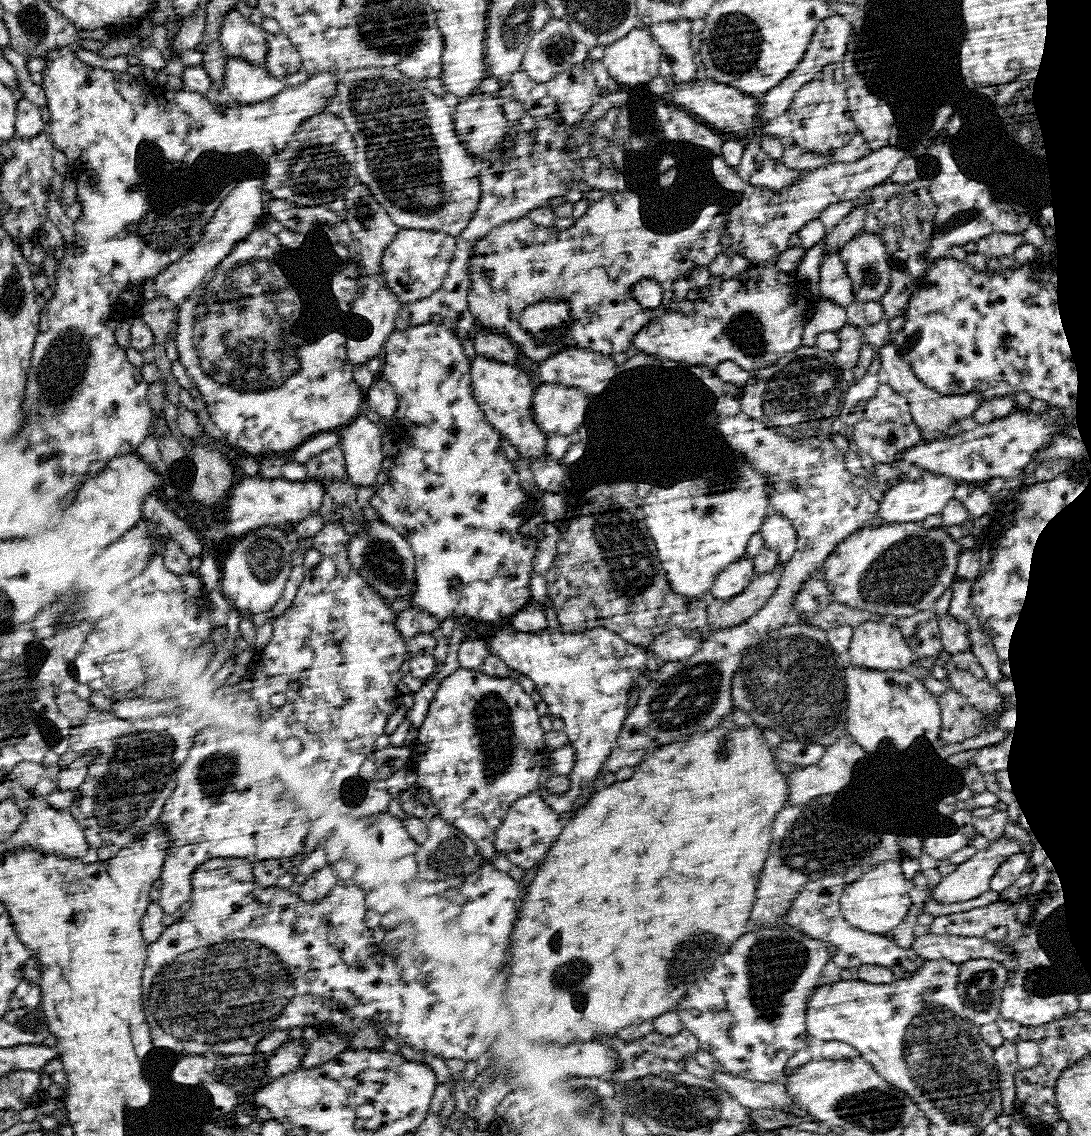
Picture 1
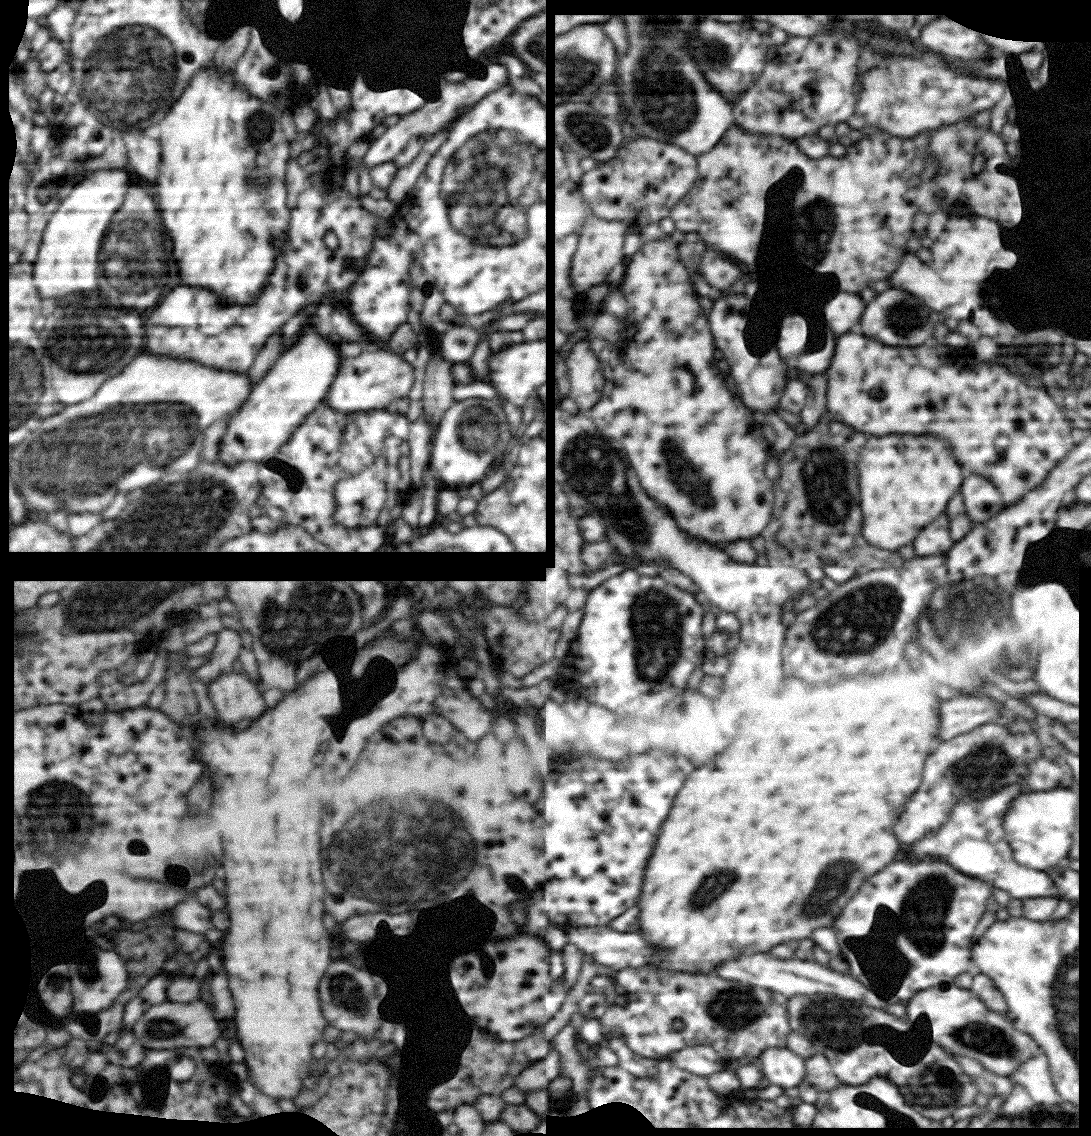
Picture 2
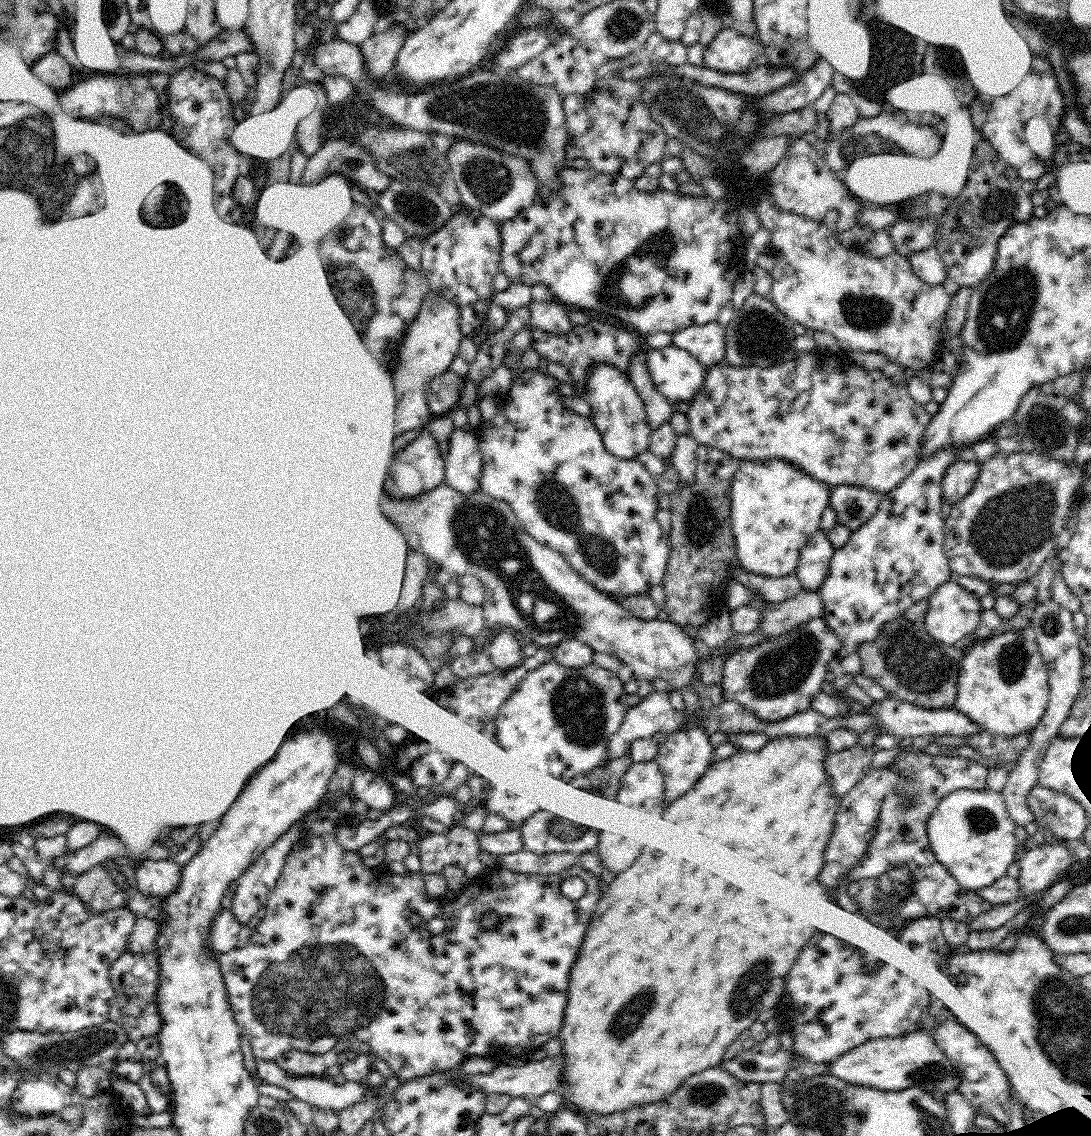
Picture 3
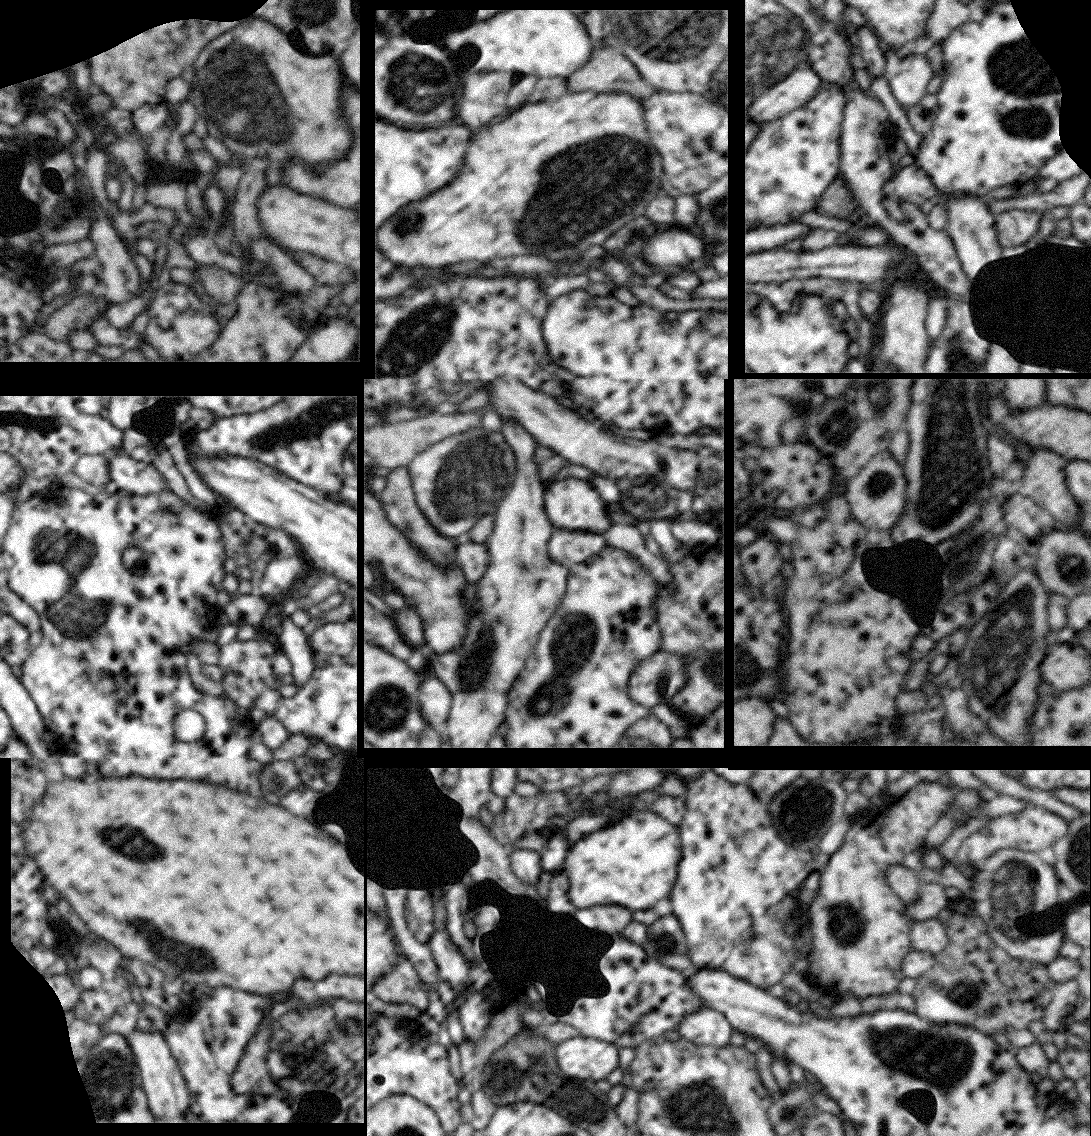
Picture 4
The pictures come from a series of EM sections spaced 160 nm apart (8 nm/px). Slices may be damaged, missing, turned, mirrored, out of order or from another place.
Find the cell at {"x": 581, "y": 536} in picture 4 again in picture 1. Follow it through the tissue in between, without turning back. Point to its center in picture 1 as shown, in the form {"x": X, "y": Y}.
{"x": 362, "y": 447}

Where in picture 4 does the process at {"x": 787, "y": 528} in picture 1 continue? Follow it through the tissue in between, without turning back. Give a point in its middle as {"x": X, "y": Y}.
{"x": 666, "y": 942}

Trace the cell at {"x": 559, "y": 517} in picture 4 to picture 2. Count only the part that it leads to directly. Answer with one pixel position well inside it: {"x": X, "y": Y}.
{"x": 520, "y": 370}

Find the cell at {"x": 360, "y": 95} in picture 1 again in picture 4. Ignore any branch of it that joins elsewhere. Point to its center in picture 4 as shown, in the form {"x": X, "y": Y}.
{"x": 876, "y": 497}

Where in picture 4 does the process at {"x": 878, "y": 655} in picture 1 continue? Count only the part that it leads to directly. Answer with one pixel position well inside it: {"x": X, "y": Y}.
{"x": 582, "y": 1058}

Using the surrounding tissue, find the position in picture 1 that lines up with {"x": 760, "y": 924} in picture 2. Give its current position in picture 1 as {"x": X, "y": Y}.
{"x": 606, "y": 1023}

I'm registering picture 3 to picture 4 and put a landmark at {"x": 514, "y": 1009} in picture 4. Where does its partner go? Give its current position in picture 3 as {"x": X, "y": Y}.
{"x": 869, "y": 675}

